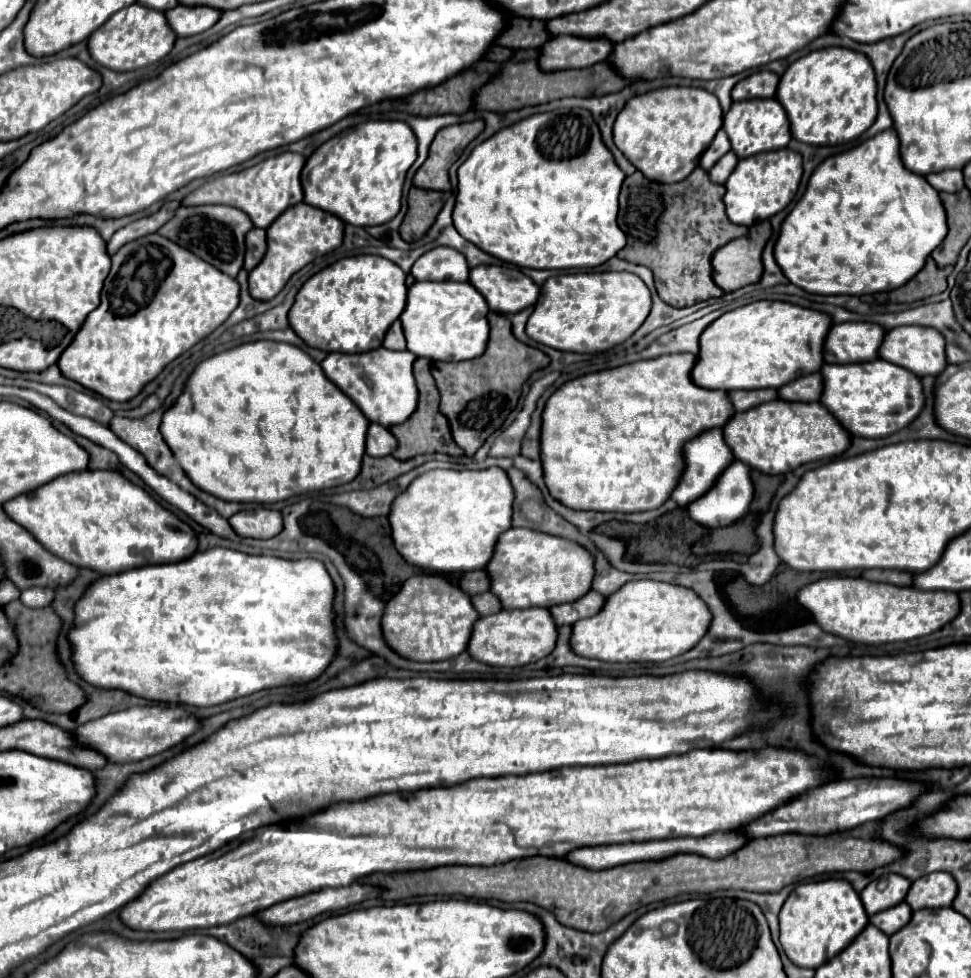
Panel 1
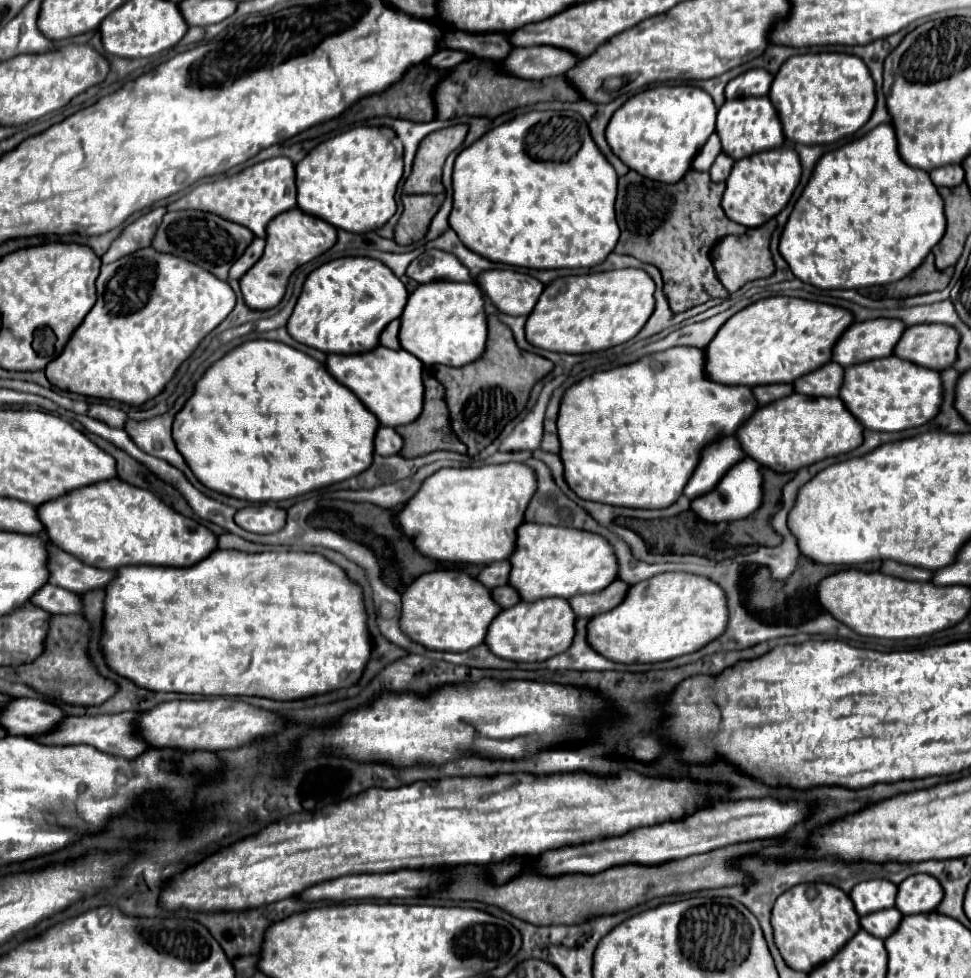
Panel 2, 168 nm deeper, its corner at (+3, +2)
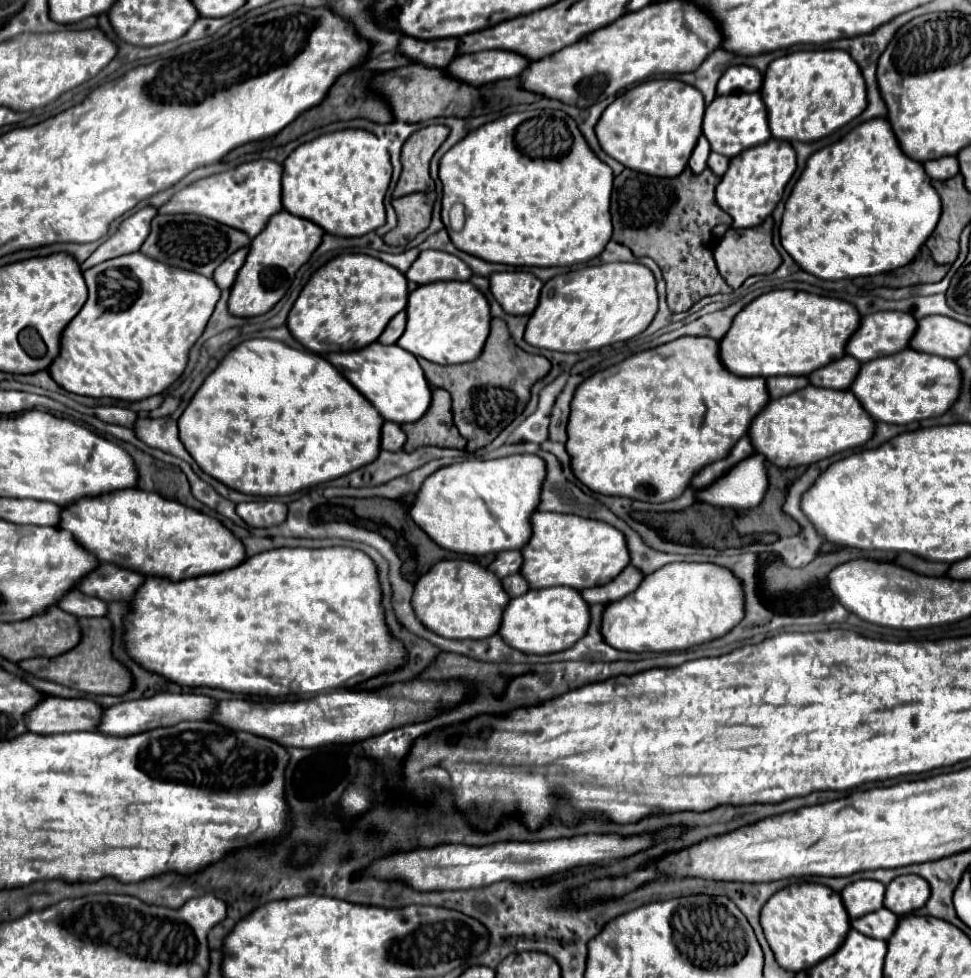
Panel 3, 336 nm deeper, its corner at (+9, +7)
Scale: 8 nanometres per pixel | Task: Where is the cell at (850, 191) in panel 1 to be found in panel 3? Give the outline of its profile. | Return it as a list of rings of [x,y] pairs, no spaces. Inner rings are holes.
[[[869,119],[851,129],[841,141],[819,149],[807,161],[783,213],[781,245],[799,267],[821,279],[853,279],[879,275],[913,261],[933,233],[941,215],[941,201],[923,165],[905,157],[887,119]]]

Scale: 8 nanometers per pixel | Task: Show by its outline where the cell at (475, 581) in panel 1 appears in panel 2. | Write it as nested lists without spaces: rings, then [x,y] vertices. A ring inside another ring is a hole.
[[[501,560],[501,562],[493,562],[493,564],[485,566],[485,568],[479,572],[477,580],[479,580],[483,586],[487,586],[487,588],[503,586],[503,584],[507,584],[507,578],[509,578],[509,570],[511,570],[511,566],[509,566],[509,562],[507,562],[507,560]]]

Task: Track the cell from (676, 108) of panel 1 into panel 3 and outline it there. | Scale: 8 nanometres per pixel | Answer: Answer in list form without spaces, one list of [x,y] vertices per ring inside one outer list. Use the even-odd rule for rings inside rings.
[[[651,79],[619,95],[595,125],[601,149],[627,169],[655,177],[677,177],[701,137],[705,103],[701,93],[677,79]]]

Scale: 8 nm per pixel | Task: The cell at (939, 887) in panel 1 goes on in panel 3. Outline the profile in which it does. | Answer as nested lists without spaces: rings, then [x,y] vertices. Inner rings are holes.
[[[903,875],[887,885],[885,907],[897,915],[909,915],[921,909],[929,899],[929,885],[923,877]]]

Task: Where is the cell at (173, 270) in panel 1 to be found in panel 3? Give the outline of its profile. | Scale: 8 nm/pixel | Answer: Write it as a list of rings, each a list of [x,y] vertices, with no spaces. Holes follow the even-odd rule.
[[[139,251],[91,267],[85,271],[85,281],[89,299],[63,331],[61,353],[51,363],[49,373],[65,391],[95,399],[111,397],[141,401],[163,393],[185,371],[189,349],[203,335],[221,295],[219,287],[209,277],[165,265]]]

